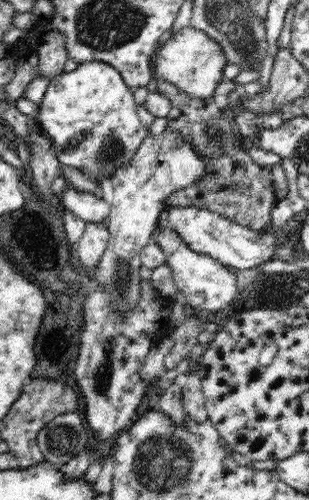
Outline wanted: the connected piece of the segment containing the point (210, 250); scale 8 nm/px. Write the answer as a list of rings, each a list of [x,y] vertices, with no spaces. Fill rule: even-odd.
[[[192,205],[168,207],[168,211],[170,211],[169,230],[174,231],[190,250],[207,254],[224,266],[246,270],[266,264],[273,259],[274,245],[277,241],[275,233],[249,229],[220,213],[210,209],[198,209]]]

